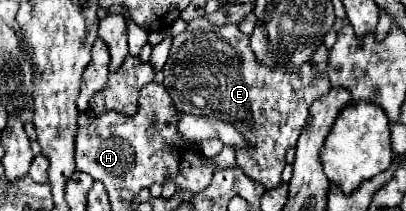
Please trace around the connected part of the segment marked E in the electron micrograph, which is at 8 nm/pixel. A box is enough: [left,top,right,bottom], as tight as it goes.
[164,16,330,190]

